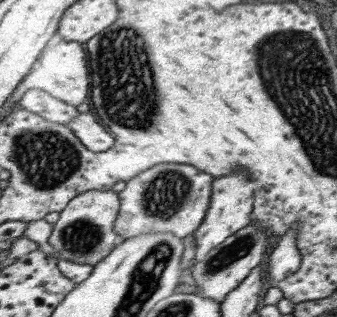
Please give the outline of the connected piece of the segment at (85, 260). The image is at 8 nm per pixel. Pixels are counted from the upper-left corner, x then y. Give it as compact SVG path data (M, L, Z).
M92 190L81 193L68 204L53 225L49 244L65 260L95 266L119 243L119 234L115 232L115 222L121 209L120 193L113 190Z

